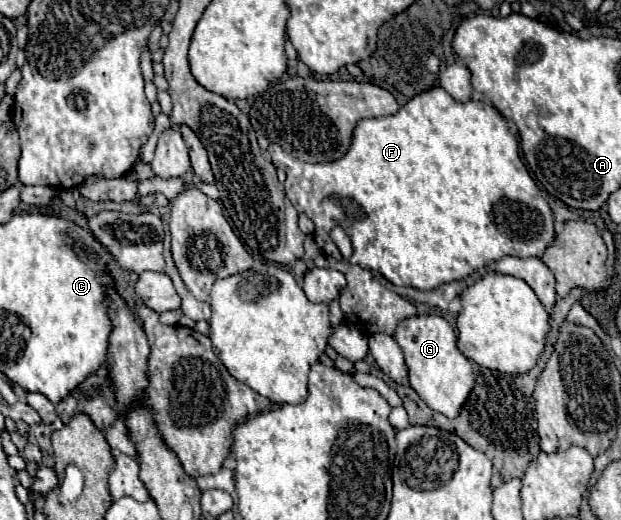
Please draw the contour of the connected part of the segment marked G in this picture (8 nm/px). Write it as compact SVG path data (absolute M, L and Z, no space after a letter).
M415 315L403 319L393 337L405 355L409 385L433 411L455 417L475 383L471 361L457 349L455 329L439 315Z

